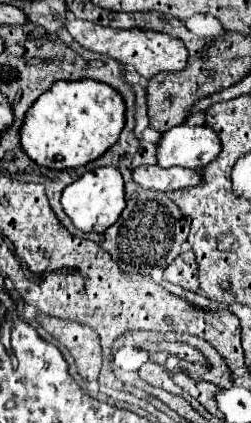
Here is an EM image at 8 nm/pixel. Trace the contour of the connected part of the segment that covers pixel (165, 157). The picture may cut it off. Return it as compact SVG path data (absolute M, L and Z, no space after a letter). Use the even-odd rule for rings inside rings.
M181 124L167 130L157 146L159 168L191 168L201 170L221 152L217 134L207 126Z

